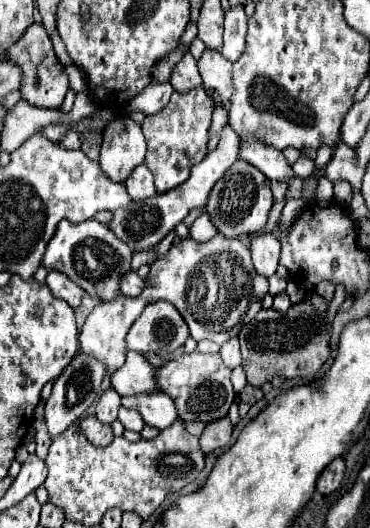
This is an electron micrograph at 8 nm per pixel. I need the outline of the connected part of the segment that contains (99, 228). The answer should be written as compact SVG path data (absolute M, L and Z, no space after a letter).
M64 220L56 228L52 242L48 242L42 266L66 274L92 298L98 298L102 302L114 302L122 296L120 292L122 276L132 272L132 250L124 242L120 242L106 224L100 224L96 220L72 224Z

